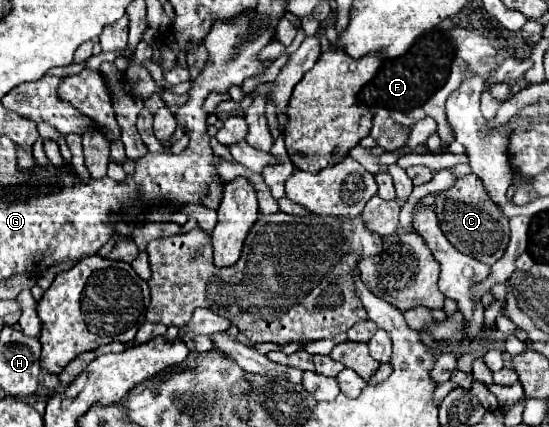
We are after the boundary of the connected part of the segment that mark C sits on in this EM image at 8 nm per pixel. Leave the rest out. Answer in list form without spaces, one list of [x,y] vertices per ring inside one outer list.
[[[474,174],[458,178],[452,188],[442,192],[442,196],[436,200],[436,214],[440,220],[442,232],[446,234],[450,244],[456,246],[456,250],[484,264],[498,262],[506,252],[506,246],[510,240],[508,218],[500,214],[500,208],[488,198],[484,184]]]

